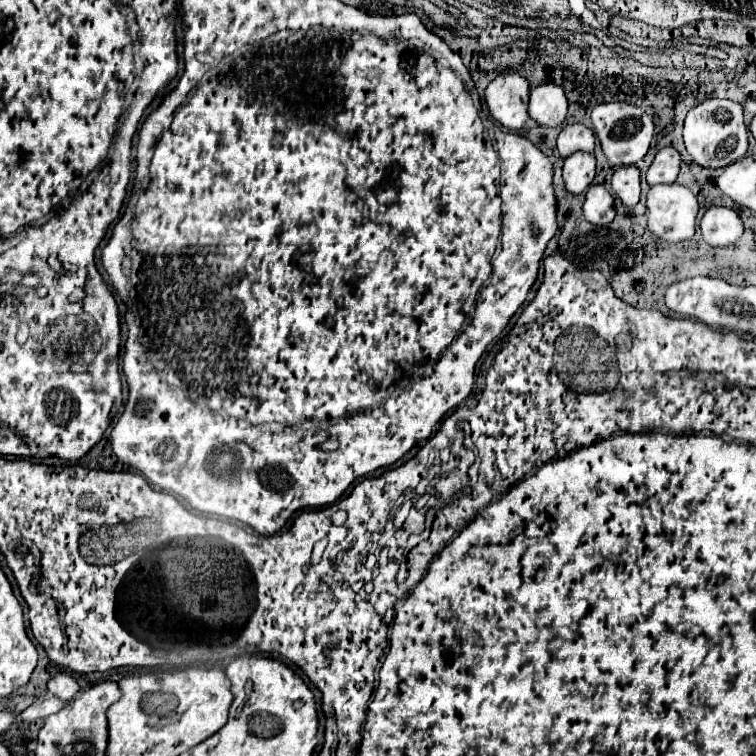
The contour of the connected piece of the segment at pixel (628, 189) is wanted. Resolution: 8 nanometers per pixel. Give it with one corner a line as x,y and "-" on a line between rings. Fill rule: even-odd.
636,165
620,167
612,175
612,191
616,197
628,205
634,207
640,201
640,171

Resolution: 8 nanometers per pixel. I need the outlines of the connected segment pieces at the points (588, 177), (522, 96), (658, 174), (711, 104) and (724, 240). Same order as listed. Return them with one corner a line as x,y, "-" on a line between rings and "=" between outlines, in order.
574,153
564,159
564,187
572,195
584,193
592,179
596,169
596,159
592,153
=
500,73
486,87
484,99
490,115
508,129
520,129
528,117
528,81
518,73
=
662,147
648,173
646,173
646,181
648,185
658,185
658,183
674,183
680,171
680,153
674,147
=
706,99
688,111
684,121
684,143
692,159
702,167
726,167
746,157
748,127
742,117
742,105
730,99
=
710,207
700,221
702,237
712,247
728,247
744,233
740,215
730,207

